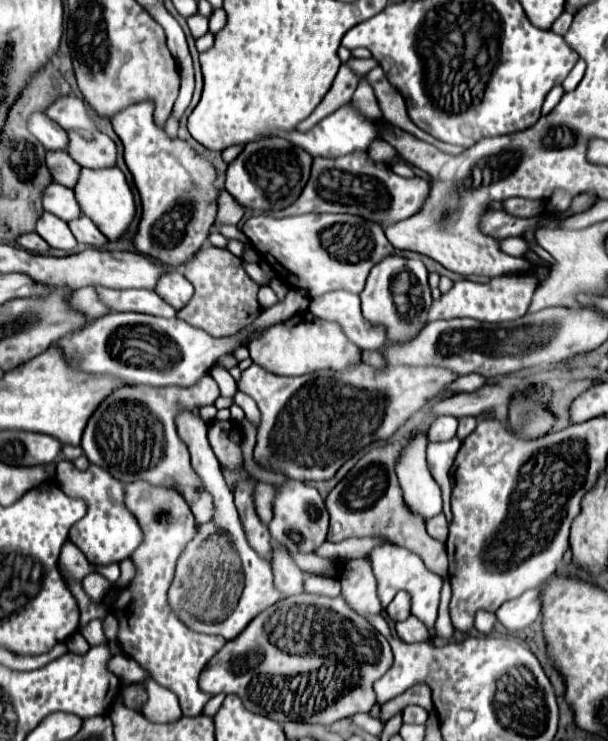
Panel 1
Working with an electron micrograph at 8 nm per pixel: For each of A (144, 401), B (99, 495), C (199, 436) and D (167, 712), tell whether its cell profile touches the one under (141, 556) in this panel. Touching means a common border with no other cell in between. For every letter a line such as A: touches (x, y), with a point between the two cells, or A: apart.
A: touches (171, 488)
B: touches (135, 520)
C: touches (171, 607)
D: touches (171, 692)

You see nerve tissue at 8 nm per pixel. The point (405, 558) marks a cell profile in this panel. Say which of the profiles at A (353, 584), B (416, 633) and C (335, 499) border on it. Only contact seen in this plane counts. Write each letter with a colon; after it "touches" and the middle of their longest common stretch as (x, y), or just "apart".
A: touches (375, 582)
B: touches (423, 624)
C: touches (416, 554)

